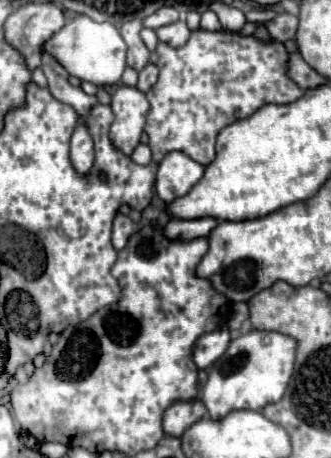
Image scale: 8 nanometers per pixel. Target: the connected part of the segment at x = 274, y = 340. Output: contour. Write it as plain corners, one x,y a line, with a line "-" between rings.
253,329
245,335
231,339
227,351
209,369
209,379
201,389
211,419
221,419
231,411
261,411
269,403
277,403
293,375
297,341
277,331

